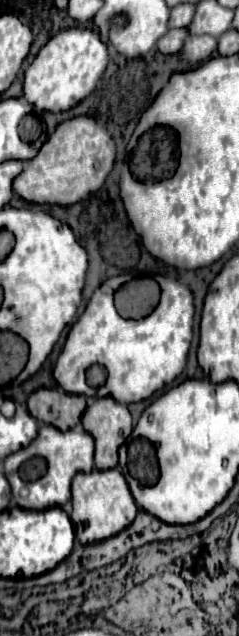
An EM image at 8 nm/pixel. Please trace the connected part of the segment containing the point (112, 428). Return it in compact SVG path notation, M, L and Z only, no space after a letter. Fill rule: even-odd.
M96 398L82 416L84 430L96 442L96 468L110 470L118 464L118 448L132 432L132 414L114 398Z

